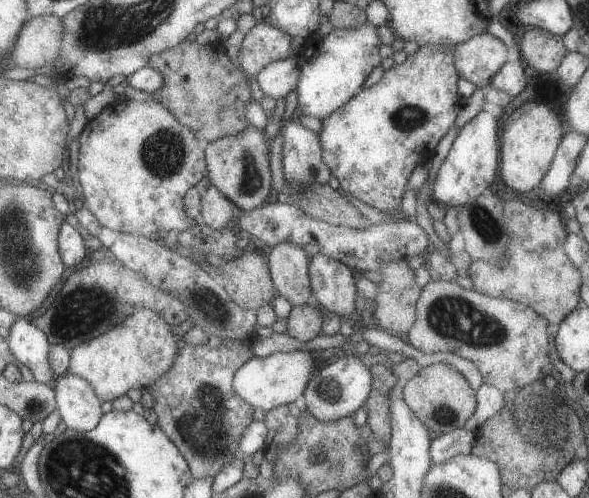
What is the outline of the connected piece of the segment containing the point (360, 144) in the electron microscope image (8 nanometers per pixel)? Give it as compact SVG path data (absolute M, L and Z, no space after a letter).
M425 44L420 46L417 53L409 55L401 64L394 63L393 67L383 72L378 83L367 88L361 89L355 96L351 96L342 106L339 106L336 110L333 110L330 114L326 115L326 118L321 120L321 128L317 135L319 138L319 145L322 151L321 157L325 162L325 165L329 168L331 175L337 178L340 185L340 190L344 193L356 197L363 203L369 205L369 207L375 207L379 211L388 212L399 209L401 205L401 195L405 191L407 185L407 179L409 177L408 172L411 171L415 165L430 160L435 153L435 145L439 143L439 140L446 131L453 125L457 113L461 111L464 103L464 99L457 93L457 86L455 85L459 81L457 70L454 66L454 57L452 49L445 46L436 46L435 44Z

